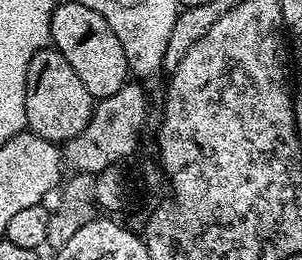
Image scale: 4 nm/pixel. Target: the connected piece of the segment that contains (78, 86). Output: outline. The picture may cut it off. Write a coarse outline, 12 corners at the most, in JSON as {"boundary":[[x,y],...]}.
{"boundary":[[50,46],[31,58],[28,131],[56,144],[81,134],[95,97]]}

